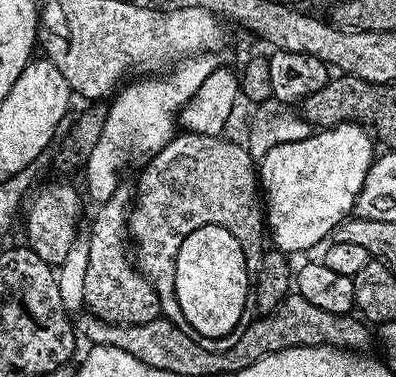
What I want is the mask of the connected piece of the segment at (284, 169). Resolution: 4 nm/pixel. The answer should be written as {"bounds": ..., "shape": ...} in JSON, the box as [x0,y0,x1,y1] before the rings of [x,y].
{"bounds":[256,122,376,256],"shape":[[[342,122],[338,126],[332,126],[329,128],[319,129],[317,132],[312,132],[304,140],[296,140],[295,142],[287,142],[285,140],[281,142],[275,142],[269,148],[263,158],[257,163],[256,169],[258,177],[260,179],[260,190],[264,195],[264,222],[268,227],[268,234],[274,237],[273,245],[277,249],[281,250],[283,254],[287,256],[294,256],[297,250],[310,250],[317,242],[325,243],[327,239],[333,235],[335,228],[337,228],[341,222],[346,221],[347,218],[351,217],[354,209],[354,201],[356,196],[360,196],[360,188],[364,188],[364,176],[368,176],[368,168],[374,162],[376,157],[375,139],[372,137],[371,131],[367,127],[357,122]]]}

